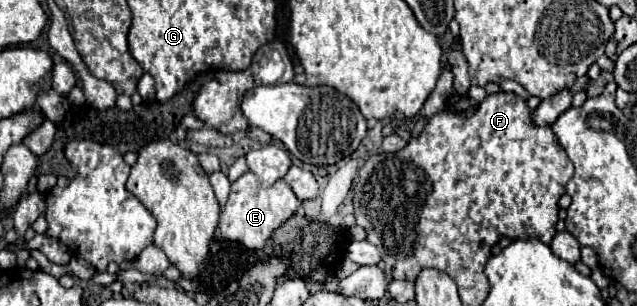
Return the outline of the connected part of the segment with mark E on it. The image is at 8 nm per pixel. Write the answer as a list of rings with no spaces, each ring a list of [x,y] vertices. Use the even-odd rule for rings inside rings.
[[[245,172],[231,184],[229,200],[221,210],[219,232],[225,240],[241,242],[251,250],[263,250],[271,234],[297,212],[299,204],[301,200],[293,194],[293,190],[283,180],[275,182],[271,188],[261,188],[257,176],[253,172]]]

